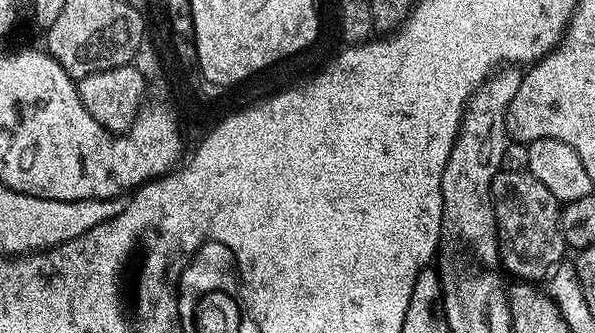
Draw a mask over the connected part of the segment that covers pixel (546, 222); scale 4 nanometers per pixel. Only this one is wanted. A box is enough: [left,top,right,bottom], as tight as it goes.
[491,170,567,284]

